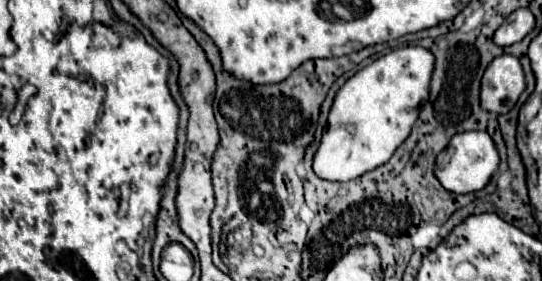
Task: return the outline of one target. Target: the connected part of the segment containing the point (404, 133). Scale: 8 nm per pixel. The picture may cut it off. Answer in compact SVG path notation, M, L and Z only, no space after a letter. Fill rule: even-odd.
M401 47L349 77L333 99L327 129L313 155L315 175L327 181L349 181L389 161L395 149L409 137L419 107L429 97L431 73L433 55L427 49Z

